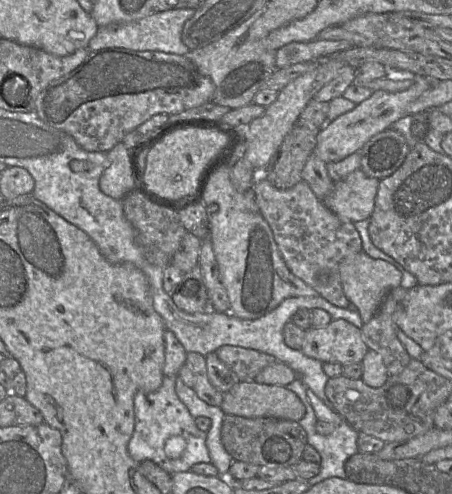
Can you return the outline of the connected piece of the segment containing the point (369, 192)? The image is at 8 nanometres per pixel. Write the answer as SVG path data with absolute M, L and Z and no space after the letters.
M361 169L335 182L332 192L322 200L343 220L356 223L369 219L375 206L380 180L366 176Z

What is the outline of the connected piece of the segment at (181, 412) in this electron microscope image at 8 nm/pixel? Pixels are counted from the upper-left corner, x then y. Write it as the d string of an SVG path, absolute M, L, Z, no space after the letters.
M164 375L161 386L154 392L138 391L134 397L135 428L128 443L129 455L138 463L152 461L169 474L190 471L199 463L211 463L206 445L207 432L201 431L195 424L195 418L179 399L175 390L177 375Z

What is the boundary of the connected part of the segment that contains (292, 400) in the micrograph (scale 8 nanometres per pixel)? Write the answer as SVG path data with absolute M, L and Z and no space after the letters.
M237 381L223 394L221 409L225 414L246 418L272 417L300 421L306 412L299 397L287 387Z

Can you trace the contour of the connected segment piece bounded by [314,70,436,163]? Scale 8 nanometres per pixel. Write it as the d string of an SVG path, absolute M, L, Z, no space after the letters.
M388 70L388 74L385 78L412 79L413 84L408 89L397 93L383 90L374 91L367 100L357 104L353 110L342 114L335 120L327 121L319 130L317 145L314 150L314 154L323 162L330 163L341 161L347 156L359 152L372 136L390 128L397 120L407 115L408 106L423 93L431 89L436 83L431 79L417 77L413 73L399 70Z

